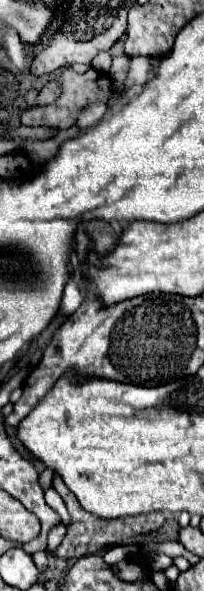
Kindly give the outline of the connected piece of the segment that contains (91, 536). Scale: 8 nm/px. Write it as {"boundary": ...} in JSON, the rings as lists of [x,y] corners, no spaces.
{"boundary":[[[60,477],[52,479],[52,487],[60,493],[60,497],[64,499],[70,515],[72,515],[72,525],[62,541],[62,545],[56,549],[56,555],[60,559],[80,559],[84,555],[92,555],[102,551],[104,547],[114,547],[114,543],[126,543],[126,539],[136,537],[136,535],[146,535],[146,533],[154,533],[164,525],[164,513],[148,513],[148,515],[138,515],[138,517],[124,517],[124,519],[114,519],[114,521],[102,521],[98,517],[94,517],[92,513],[86,513],[80,505],[78,499],[74,497],[74,493],[70,493],[64,485],[64,481]]]}

